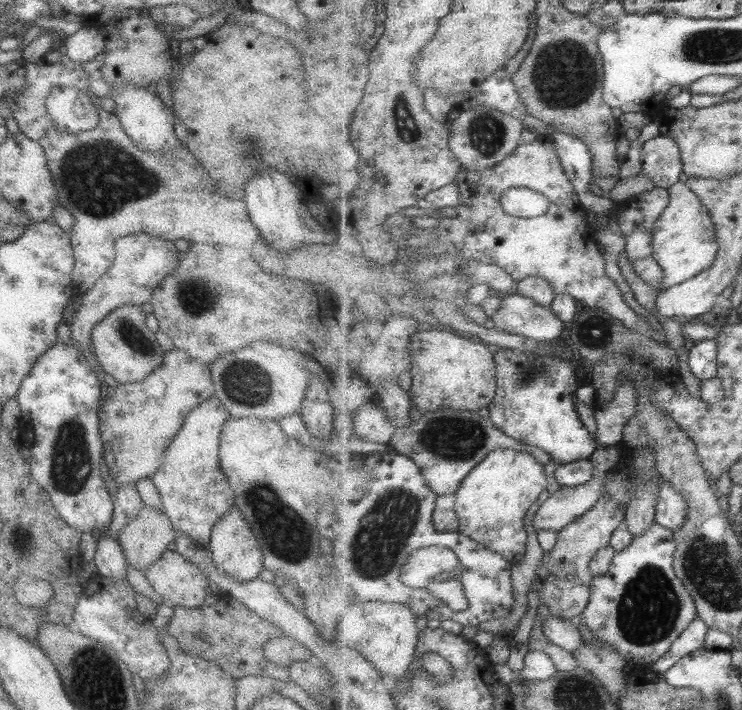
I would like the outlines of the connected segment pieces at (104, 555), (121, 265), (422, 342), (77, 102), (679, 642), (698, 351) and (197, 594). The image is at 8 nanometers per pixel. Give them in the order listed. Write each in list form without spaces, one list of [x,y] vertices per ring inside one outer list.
[[[104,532],[95,535],[97,547],[92,565],[97,567],[100,576],[110,580],[125,580],[125,556],[118,539],[106,536]]]
[[[145,233],[121,236],[114,242],[114,259],[107,272],[100,276],[89,291],[82,293],[79,307],[68,324],[71,340],[82,349],[91,347],[90,330],[114,308],[129,305],[139,306],[149,302],[151,291],[163,277],[167,277],[177,267],[179,251],[170,240],[153,237]]]
[[[442,327],[423,328],[412,338],[411,402],[419,412],[439,409],[478,411],[493,402],[498,387],[496,360],[487,344]]]
[[[54,87],[44,100],[47,106],[46,114],[51,118],[52,130],[55,133],[86,133],[95,129],[99,122],[92,96],[86,96],[74,87]]]
[[[697,616],[695,622],[673,643],[670,651],[663,656],[663,659],[653,663],[650,670],[656,673],[666,673],[684,656],[689,656],[691,652],[703,648],[705,640],[707,640],[707,632],[709,632],[709,626]]]
[[[702,340],[695,344],[688,355],[690,370],[699,380],[709,380],[718,376],[718,340]]]
[[[168,549],[143,575],[167,607],[198,608],[206,596],[213,595],[198,567]]]

